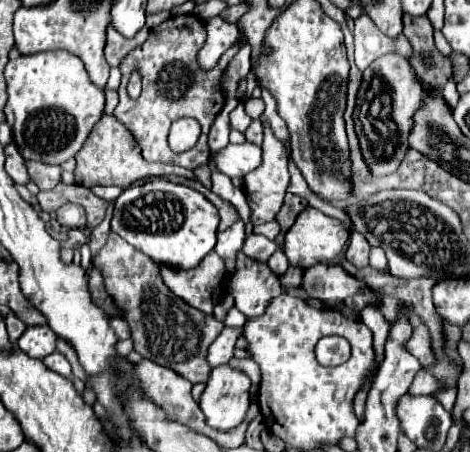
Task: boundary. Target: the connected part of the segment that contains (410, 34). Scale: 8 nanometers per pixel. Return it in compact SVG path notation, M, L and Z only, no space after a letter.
M404 16L404 36L414 50L410 62L424 86L440 90L452 76L452 62L438 52L432 34L434 28L428 16Z

